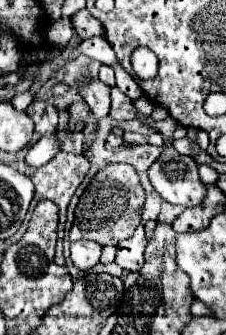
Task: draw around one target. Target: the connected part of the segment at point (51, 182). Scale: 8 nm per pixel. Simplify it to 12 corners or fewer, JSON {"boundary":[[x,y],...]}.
{"boundary":[[59,150],[41,168],[17,162],[35,184],[31,210],[41,200],[59,206],[57,254],[63,258],[67,204],[83,182],[89,160]]}

